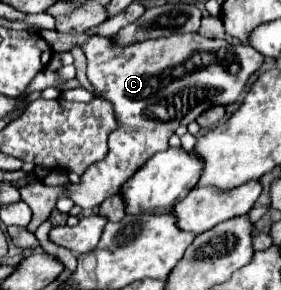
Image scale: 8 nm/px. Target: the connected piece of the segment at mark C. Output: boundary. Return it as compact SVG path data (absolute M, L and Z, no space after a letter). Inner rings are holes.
M183 33L183 35L171 35L171 37L163 37L163 39L147 39L147 41L139 41L139 43L131 43L131 45L115 45L111 39L107 39L107 37L101 37L101 35L93 35L85 45L83 45L83 51L85 51L85 55L87 55L87 77L89 77L89 81L91 81L91 85L93 85L93 89L95 89L95 95L97 97L103 97L103 99L107 99L111 105L113 105L113 109L115 109L115 119L119 121L119 127L115 129L115 131L111 131L111 135L109 135L109 153L107 153L107 157L101 161L101 163L93 163L93 167L87 167L87 171L85 171L85 175L81 175L81 179L79 179L79 183L69 183L69 185L63 185L63 187L49 187L49 185L45 185L41 179L35 179L35 181L29 181L29 183L25 183L23 187L19 187L19 193L21 193L21 199L31 207L31 211L33 211L33 221L27 225L31 231L35 231L39 227L39 223L41 221L45 221L47 217L49 217L49 213L55 209L55 203L57 203L57 199L61 199L61 197L69 197L69 199L73 199L75 201L75 205L79 205L79 207L83 207L83 209L93 209L93 207L99 207L101 203L103 203L103 199L107 199L107 197L113 197L117 191L119 191L119 187L149 159L149 157L153 157L157 151L165 151L165 149L169 149L169 137L181 127L181 125L189 125L191 121L195 121L203 111L207 111L209 107L215 107L215 105L231 105L231 103L235 103L237 101L237 97L241 95L241 91L245 89L245 85L247 85L247 81L249 81L249 77L263 65L263 55L261 53L257 53L253 47L249 47L249 45L231 45L229 41L225 41L225 39L209 39L209 37L203 37L201 33ZM201 53L211 53L211 55L217 55L217 59L213 59L209 65L199 65L201 61L197 59ZM189 59L197 59L197 61L193 61L193 65L195 67L187 67L185 69L185 63L189 65ZM175 69L181 69L181 75L179 77L169 77L167 79L167 75L173 75L173 71ZM151 105L163 105L163 107L169 107L169 113L171 113L171 117L169 119L157 119L157 117L153 117L151 113L149 113L149 107Z

